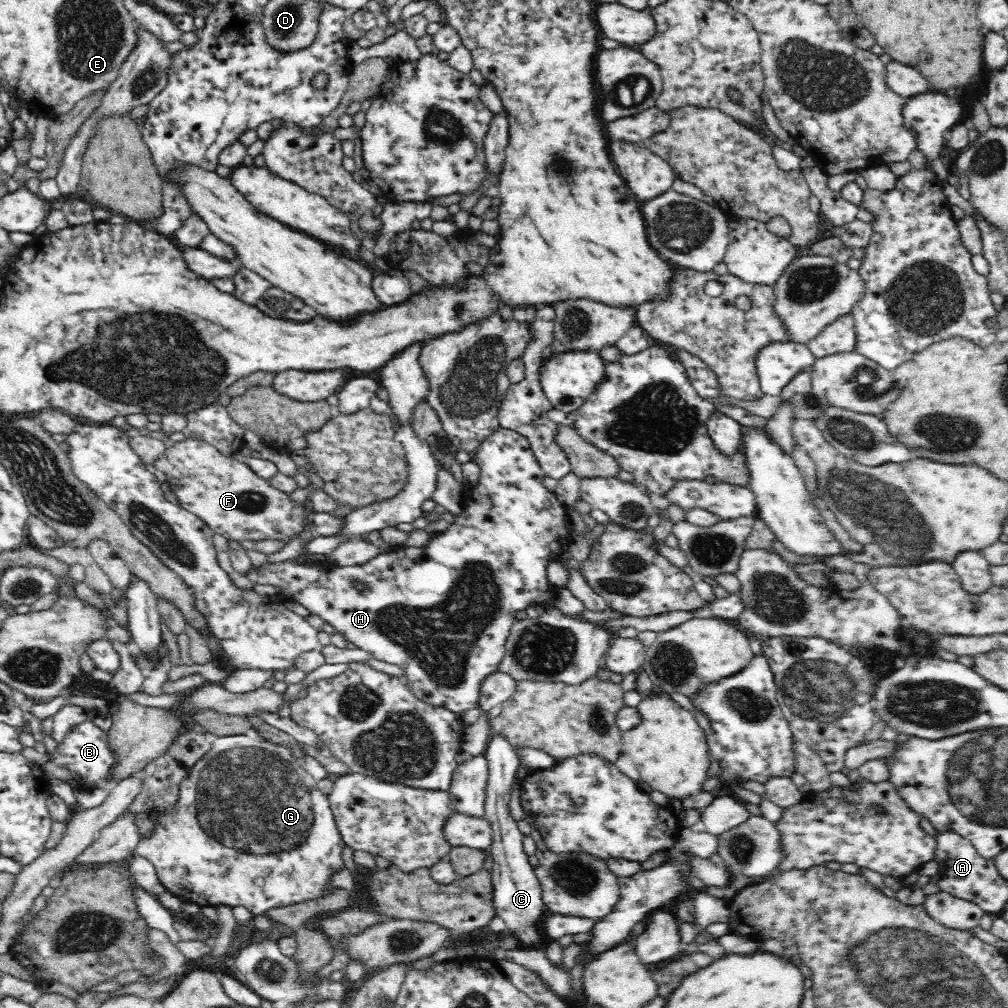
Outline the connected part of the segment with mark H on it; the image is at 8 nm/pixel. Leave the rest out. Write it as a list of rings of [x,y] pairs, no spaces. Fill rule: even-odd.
[[[498,425],[480,443],[474,462],[479,466],[480,476],[477,478],[476,483],[464,487],[461,499],[462,511],[455,517],[454,522],[448,526],[446,532],[440,532],[440,534],[430,537],[430,542],[424,548],[413,548],[412,546],[392,547],[388,553],[381,553],[365,564],[336,566],[333,570],[330,569],[330,566],[328,568],[324,568],[324,566],[309,566],[296,560],[276,564],[267,562],[264,567],[252,568],[248,572],[250,583],[284,588],[287,597],[308,608],[312,614],[320,616],[336,630],[335,632],[343,634],[348,642],[352,642],[361,650],[369,652],[376,660],[402,666],[404,671],[406,671],[403,680],[416,697],[431,702],[436,706],[448,707],[448,710],[452,710],[452,712],[457,714],[463,710],[478,706],[484,678],[490,676],[493,672],[499,671],[506,657],[508,636],[510,636],[512,626],[518,620],[516,614],[524,609],[529,611],[530,604],[543,606],[546,602],[555,599],[558,588],[550,584],[546,570],[548,570],[550,562],[562,557],[574,543],[576,534],[569,528],[571,521],[568,517],[568,510],[570,508],[560,502],[556,495],[550,493],[542,483],[542,478],[545,476],[544,469],[540,466],[528,439],[523,434],[520,434],[519,431]]]

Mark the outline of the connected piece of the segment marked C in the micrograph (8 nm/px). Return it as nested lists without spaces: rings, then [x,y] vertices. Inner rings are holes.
[[[493,734],[484,752],[488,759],[488,784],[485,792],[484,814],[491,824],[493,841],[487,851],[493,858],[491,869],[492,902],[497,915],[506,923],[506,932],[514,937],[521,948],[535,949],[548,944],[543,932],[543,919],[550,914],[542,898],[542,885],[536,876],[534,866],[528,862],[528,853],[522,845],[522,832],[514,816],[510,814],[510,789],[515,782],[514,774],[519,767],[517,752],[505,738]]]

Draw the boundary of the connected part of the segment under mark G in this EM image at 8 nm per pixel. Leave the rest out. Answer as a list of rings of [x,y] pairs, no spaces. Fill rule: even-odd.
[[[255,734],[212,737],[210,750],[187,772],[186,778],[180,786],[179,800],[174,811],[158,818],[158,826],[154,826],[152,836],[140,839],[134,854],[147,858],[155,866],[158,878],[168,891],[180,898],[183,903],[193,902],[200,907],[244,906],[253,915],[260,916],[265,915],[272,908],[284,908],[291,904],[300,904],[300,902],[328,896],[333,890],[330,888],[332,878],[340,870],[346,868],[346,862],[342,856],[346,841],[342,839],[328,797],[320,791],[317,781],[303,769],[300,761],[301,758],[293,755],[292,748],[272,743]]]

